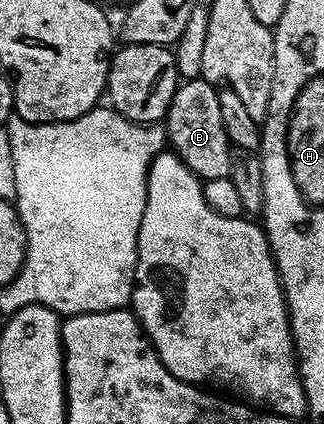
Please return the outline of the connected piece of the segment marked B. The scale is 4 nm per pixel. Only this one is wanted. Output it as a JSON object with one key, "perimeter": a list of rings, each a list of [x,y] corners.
{"perimeter":[[[207,79],[185,80],[177,84],[176,94],[168,108],[166,141],[171,152],[204,181],[222,179],[232,170],[233,150],[228,144],[226,127],[222,127],[222,111],[218,107],[218,89]]]}

